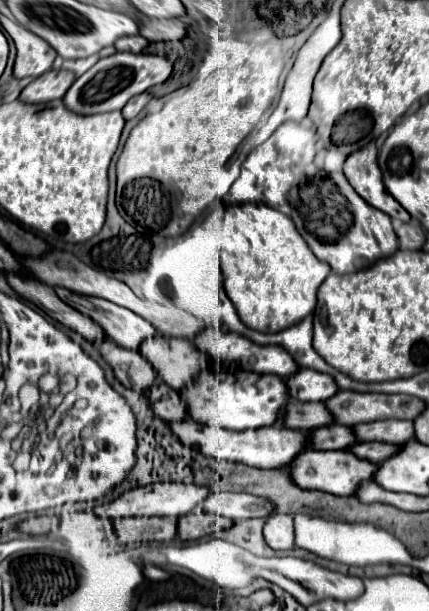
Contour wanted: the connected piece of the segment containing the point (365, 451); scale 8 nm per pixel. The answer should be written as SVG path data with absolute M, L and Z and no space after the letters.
M356 442L348 448L348 452L352 452L354 456L362 458L362 460L370 460L374 464L386 460L388 456L392 456L398 448L392 444L382 444L382 442Z

